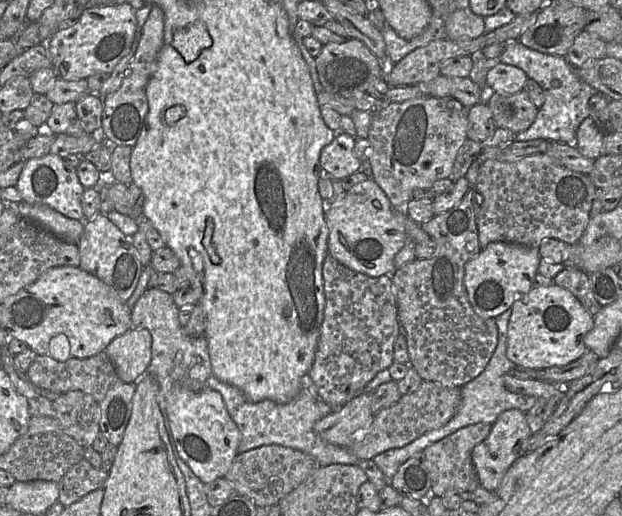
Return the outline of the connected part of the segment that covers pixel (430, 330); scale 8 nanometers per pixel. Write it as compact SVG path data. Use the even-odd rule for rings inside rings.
M470 187L457 205L422 223L421 228L436 243L434 254L427 259L416 258L401 268L395 269L391 275L401 333L406 338L409 364L423 381L435 382L445 388L460 388L476 378L487 366L498 341L494 318L482 318L474 312L464 285L465 264L482 250L476 221L476 193L476 189Z

